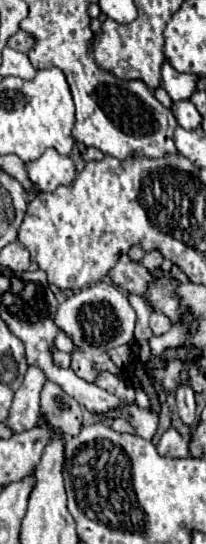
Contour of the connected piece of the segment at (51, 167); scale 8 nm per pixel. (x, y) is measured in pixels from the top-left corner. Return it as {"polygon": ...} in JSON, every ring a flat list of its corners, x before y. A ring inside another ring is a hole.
{"polygon":[[48,148,38,160,28,162,26,172,36,192,54,192,58,186,70,184,76,176,74,162,54,148]]}

